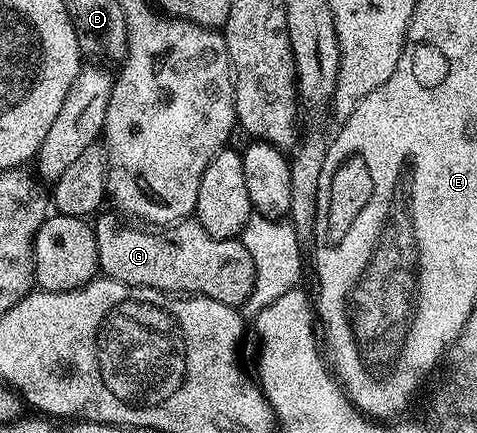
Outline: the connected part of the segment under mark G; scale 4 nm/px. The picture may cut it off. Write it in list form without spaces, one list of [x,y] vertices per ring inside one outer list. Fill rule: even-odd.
[[[116,211],[104,212],[96,217],[93,233],[97,243],[97,267],[108,279],[121,280],[125,284],[134,284],[140,288],[158,288],[160,292],[170,294],[206,296],[215,298],[215,302],[234,306],[240,306],[252,294],[255,284],[255,264],[251,262],[251,254],[247,254],[240,239],[211,238],[211,234],[207,234],[207,230],[203,230],[203,226],[193,218],[178,220],[175,224],[157,230],[157,233],[148,232],[145,229],[148,227],[145,226],[121,228],[122,217]]]

